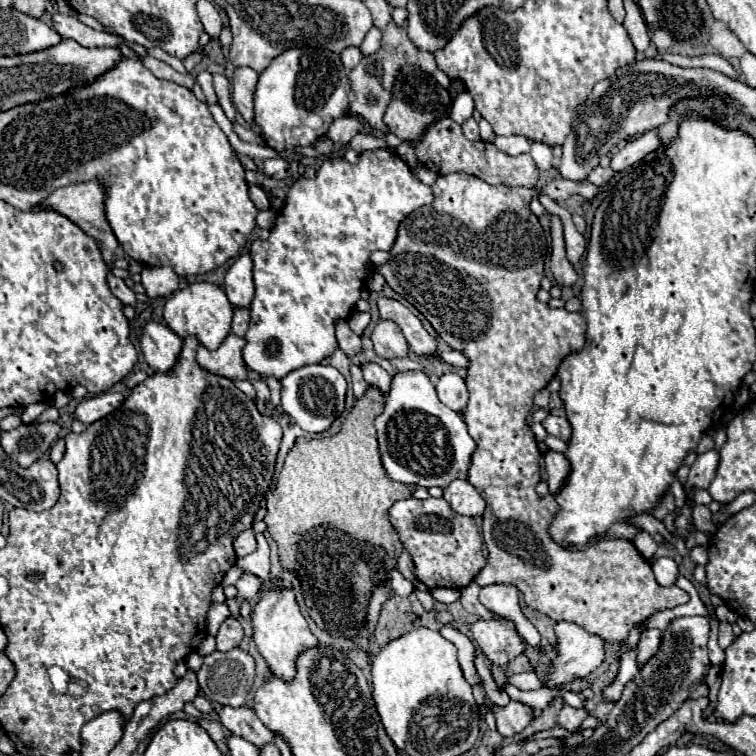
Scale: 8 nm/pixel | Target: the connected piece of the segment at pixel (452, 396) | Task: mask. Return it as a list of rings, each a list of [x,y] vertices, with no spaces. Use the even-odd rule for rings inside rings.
[[[452,371],[442,373],[436,383],[436,391],[438,391],[440,401],[444,405],[448,405],[452,411],[456,411],[456,413],[464,411],[464,407],[468,403],[468,389],[460,375],[456,375]]]

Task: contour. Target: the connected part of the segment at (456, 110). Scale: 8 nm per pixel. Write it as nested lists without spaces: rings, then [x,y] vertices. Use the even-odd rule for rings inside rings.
[[[464,91],[464,93],[460,93],[460,95],[454,99],[454,103],[452,103],[452,107],[450,107],[450,117],[452,117],[456,123],[462,125],[466,119],[472,117],[472,111],[474,111],[474,101],[472,101],[472,97]]]

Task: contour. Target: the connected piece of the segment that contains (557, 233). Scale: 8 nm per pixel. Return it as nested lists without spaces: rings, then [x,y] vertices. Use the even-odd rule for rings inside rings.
[[[550,215],[550,229],[552,229],[552,257],[550,257],[550,269],[560,287],[564,285],[574,285],[576,281],[576,271],[570,265],[566,257],[566,247],[564,247],[564,227],[560,217]]]

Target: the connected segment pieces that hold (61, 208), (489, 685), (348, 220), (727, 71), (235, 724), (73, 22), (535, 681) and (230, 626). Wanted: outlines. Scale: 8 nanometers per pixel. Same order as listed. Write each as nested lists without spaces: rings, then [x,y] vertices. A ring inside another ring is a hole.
[[[76,183],[76,185],[68,185],[68,187],[60,187],[54,193],[48,195],[48,199],[44,199],[40,203],[42,209],[50,209],[56,211],[64,217],[68,217],[72,223],[76,223],[86,235],[90,235],[102,253],[102,259],[108,263],[114,259],[114,251],[118,247],[116,237],[112,235],[112,229],[108,227],[108,221],[104,219],[104,191],[100,191],[98,183]]]
[[[476,651],[476,669],[478,669],[478,675],[480,675],[480,679],[482,679],[482,683],[484,683],[484,689],[486,689],[486,693],[488,693],[488,697],[490,697],[490,701],[496,705],[496,707],[506,707],[508,705],[508,695],[494,683],[494,679],[492,679],[492,675],[490,675],[490,671],[486,669],[486,665],[484,665],[484,655],[480,653],[480,651]]]
[[[388,149],[364,151],[356,165],[350,165],[346,159],[324,159],[316,171],[316,179],[298,179],[286,193],[286,205],[280,211],[270,237],[266,241],[254,241],[250,247],[256,295],[250,303],[248,343],[242,351],[246,367],[258,373],[260,379],[282,379],[294,369],[330,357],[338,347],[334,321],[348,319],[354,311],[370,273],[372,249],[388,251],[396,239],[400,221],[420,205],[428,203],[432,203],[430,187],[420,183],[410,167]]]
[[[658,53],[654,59],[668,61],[678,67],[706,67],[718,73],[724,73],[730,79],[738,79],[738,71],[720,55],[702,55],[702,57],[682,57],[682,55],[672,55],[672,53]]]
[[[220,707],[218,709],[218,717],[222,721],[222,725],[238,737],[244,737],[246,741],[254,743],[256,747],[262,747],[266,743],[274,741],[274,733],[268,731],[264,727],[264,723],[260,723],[258,715],[254,713],[254,709],[248,707]]]
[[[54,13],[52,27],[62,39],[72,39],[80,43],[82,47],[116,47],[120,43],[120,37],[104,33],[104,31],[94,31],[86,27],[84,23],[80,23],[74,15]]]
[[[534,671],[508,675],[508,683],[518,687],[518,689],[522,689],[522,691],[530,691],[530,689],[540,689],[542,687],[542,681],[538,679],[538,675]]]
[[[228,617],[216,635],[216,649],[218,651],[230,651],[232,647],[238,647],[242,641],[242,625],[238,619]]]

